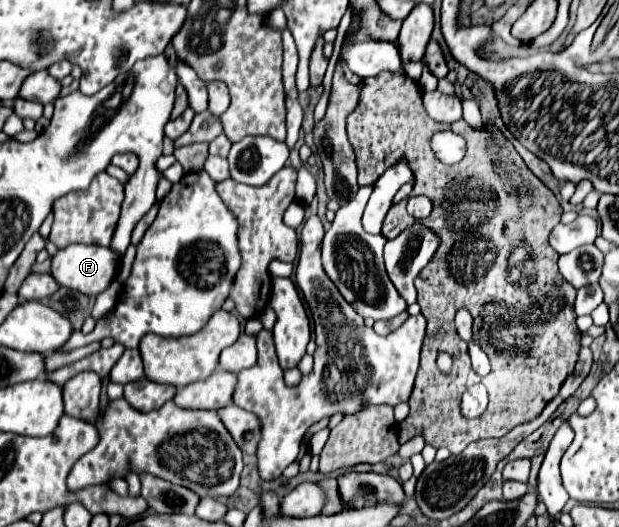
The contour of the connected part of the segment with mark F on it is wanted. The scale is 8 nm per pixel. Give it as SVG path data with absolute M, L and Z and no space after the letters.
M71 244L67 248L57 250L57 254L51 258L51 276L57 280L59 286L65 286L69 290L87 294L87 296L97 296L109 284L115 280L119 270L119 260L109 248L103 246L87 246L87 244Z

